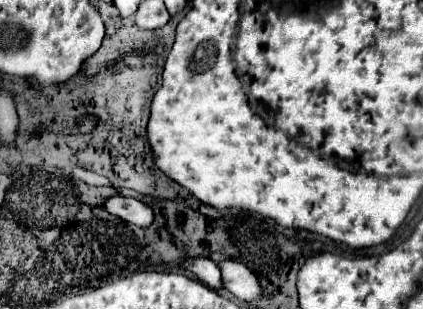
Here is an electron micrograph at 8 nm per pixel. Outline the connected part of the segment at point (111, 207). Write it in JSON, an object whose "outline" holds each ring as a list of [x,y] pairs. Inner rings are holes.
{"outline":[[[114,195],[108,197],[104,201],[104,209],[116,217],[120,217],[122,221],[128,221],[132,225],[138,227],[148,227],[154,221],[154,213],[148,205],[144,205],[138,199],[132,197],[122,197],[122,195]]]}

